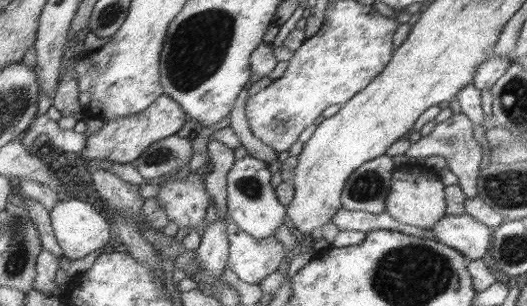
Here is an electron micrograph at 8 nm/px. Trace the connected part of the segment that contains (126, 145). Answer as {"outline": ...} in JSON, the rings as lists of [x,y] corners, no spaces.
{"outline":[[[161,95],[148,110],[131,116],[120,116],[119,118],[101,118],[105,125],[97,133],[89,137],[87,149],[81,153],[83,160],[107,160],[116,164],[128,164],[137,161],[145,150],[159,141],[167,139],[183,128],[185,122],[190,120],[188,113],[173,97]]]}

